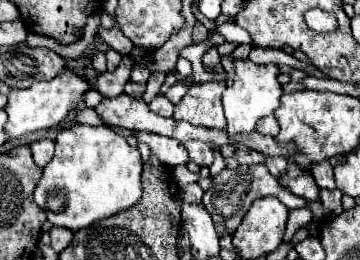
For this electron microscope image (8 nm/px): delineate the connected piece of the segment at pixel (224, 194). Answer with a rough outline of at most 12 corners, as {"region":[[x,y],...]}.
{"region":[[264,164],[222,170],[202,204],[232,234],[256,198],[306,208]]}

